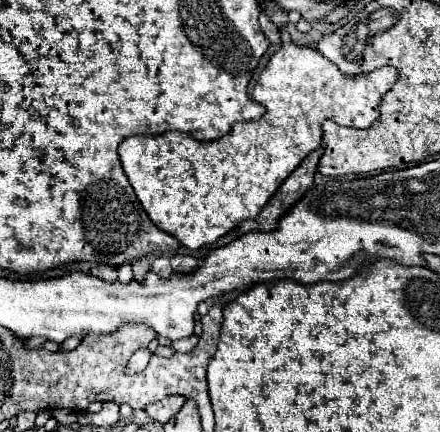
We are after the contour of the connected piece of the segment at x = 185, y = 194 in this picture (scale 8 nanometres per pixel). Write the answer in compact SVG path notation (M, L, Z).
M284 37L280 49L270 57L252 89L252 99L266 107L266 113L260 119L234 123L226 137L206 143L178 131L164 135L128 137L120 143L118 155L138 201L154 225L174 235L188 249L200 249L212 245L218 237L240 225L240 221L254 219L260 213L266 201L300 165L300 161L310 151L320 147L322 123L326 119L356 129L370 127L380 117L380 101L384 93L392 89L396 79L398 71L394 67L382 67L364 75L344 75L320 51L312 47L300 47L290 37Z

